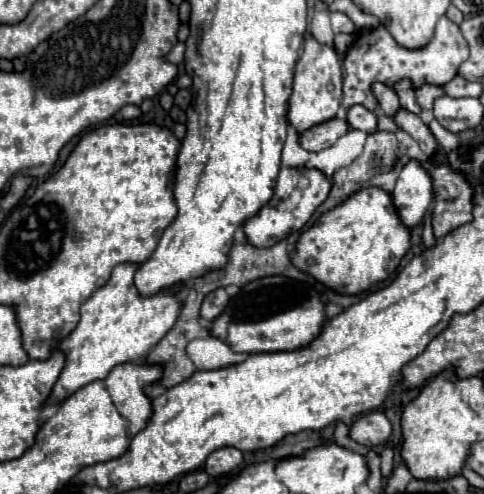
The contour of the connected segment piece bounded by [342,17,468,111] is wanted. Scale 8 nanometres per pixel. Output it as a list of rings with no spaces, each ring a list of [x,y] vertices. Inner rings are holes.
[[[442,17],[436,25],[434,37],[430,43],[422,49],[404,49],[400,47],[392,35],[380,25],[372,31],[356,31],[356,43],[344,57],[344,101],[342,105],[348,109],[352,105],[364,105],[366,109],[374,111],[378,107],[378,101],[374,99],[370,87],[374,81],[382,81],[386,85],[394,85],[396,81],[408,77],[412,79],[414,87],[420,87],[424,83],[432,85],[446,85],[452,81],[458,73],[458,67],[468,59],[468,43],[460,33],[460,27],[452,23],[448,17]]]

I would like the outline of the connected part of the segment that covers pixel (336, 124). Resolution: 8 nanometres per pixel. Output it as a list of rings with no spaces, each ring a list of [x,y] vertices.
[[[330,119],[330,121],[324,121],[324,123],[308,129],[306,133],[302,133],[300,143],[308,151],[322,151],[322,149],[334,145],[348,129],[350,129],[350,125],[346,121]]]

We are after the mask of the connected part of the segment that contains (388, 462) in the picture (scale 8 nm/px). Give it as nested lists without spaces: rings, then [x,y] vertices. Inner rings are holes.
[[[386,445],[386,447],[382,449],[380,457],[382,457],[382,477],[388,477],[388,475],[392,473],[392,457],[394,457],[394,453],[392,453],[392,449]]]

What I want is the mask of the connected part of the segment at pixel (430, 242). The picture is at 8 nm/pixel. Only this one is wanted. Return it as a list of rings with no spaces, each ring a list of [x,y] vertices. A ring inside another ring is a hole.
[[[430,213],[424,217],[423,233],[422,233],[422,243],[425,248],[434,247],[436,244],[436,238],[433,234],[432,225],[430,225]]]

